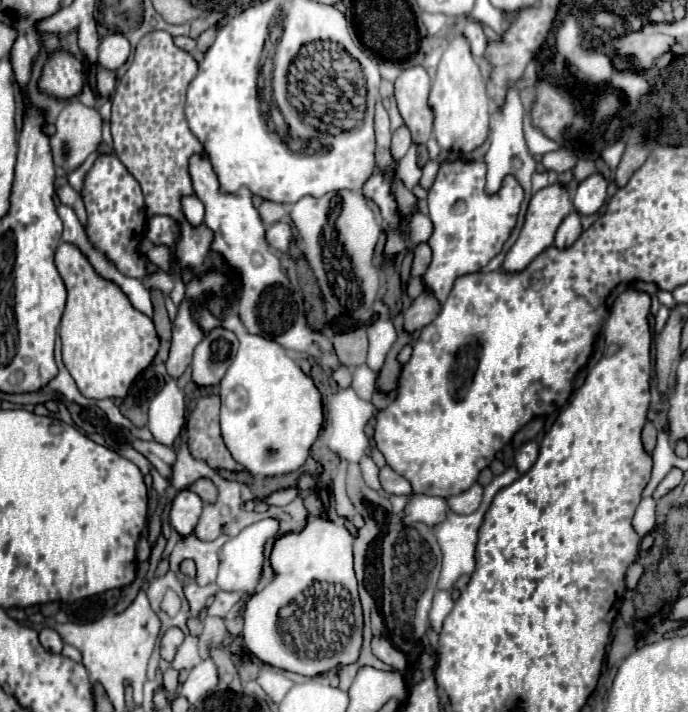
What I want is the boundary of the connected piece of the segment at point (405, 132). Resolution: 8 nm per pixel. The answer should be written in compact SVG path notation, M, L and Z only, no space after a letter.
M406 126L398 128L398 130L392 134L392 148L390 148L392 158L394 158L394 162L396 162L396 164L406 156L406 152L408 152L408 148L410 148L410 146L412 146L410 130L408 130Z

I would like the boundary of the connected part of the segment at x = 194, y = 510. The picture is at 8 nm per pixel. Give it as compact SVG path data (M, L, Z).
M182 490L174 498L172 510L170 510L170 524L180 538L188 538L190 534L194 534L202 508L204 508L204 502L190 490Z

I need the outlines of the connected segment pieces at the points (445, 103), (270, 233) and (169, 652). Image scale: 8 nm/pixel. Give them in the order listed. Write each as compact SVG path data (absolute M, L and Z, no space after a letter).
M456 34L448 40L438 64L436 82L438 84L432 84L430 90L430 108L434 112L434 136L438 144L464 152L478 148L488 136L490 96L486 94L486 80L482 78L464 34Z
M276 222L266 230L266 240L274 250L288 252L290 242L292 242L292 228L286 222Z
M170 628L170 630L162 636L162 640L160 640L160 654L162 654L162 658L168 660L168 662L172 662L182 642L184 642L182 630L180 630L180 628Z

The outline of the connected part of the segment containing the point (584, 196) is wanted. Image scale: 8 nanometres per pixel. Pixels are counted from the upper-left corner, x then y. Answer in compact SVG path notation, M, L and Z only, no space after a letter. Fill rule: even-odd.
M600 172L590 174L576 188L576 194L574 194L576 210L580 214L598 212L602 208L602 204L606 202L606 188L608 188L608 180Z

